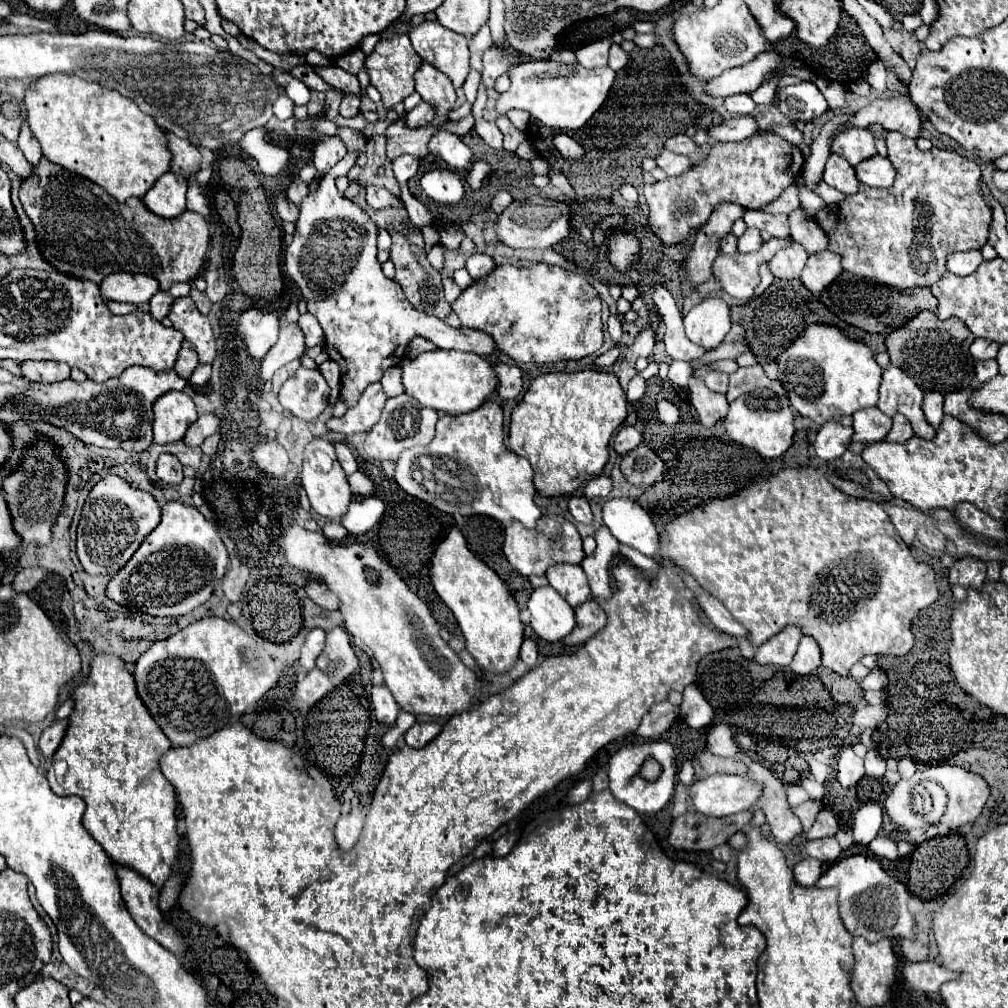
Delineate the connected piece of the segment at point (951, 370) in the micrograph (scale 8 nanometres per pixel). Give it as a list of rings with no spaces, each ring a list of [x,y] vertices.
[[[922,311],[904,327],[892,331],[886,337],[886,347],[892,365],[900,367],[908,377],[916,381],[922,391],[936,391],[946,395],[958,389],[972,387],[974,383],[974,359],[970,357],[970,345],[974,341],[972,331],[960,321],[946,325],[932,311]]]

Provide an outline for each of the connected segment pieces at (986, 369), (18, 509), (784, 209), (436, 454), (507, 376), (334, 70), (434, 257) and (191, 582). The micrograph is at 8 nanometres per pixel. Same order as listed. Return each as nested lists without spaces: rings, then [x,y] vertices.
[[[988,359],[988,361],[978,361],[978,363],[976,363],[976,379],[978,379],[980,383],[992,379],[996,373],[998,373],[998,363],[996,363],[996,359]]]
[[[44,439],[36,441],[36,445],[28,449],[28,455],[24,463],[18,467],[18,471],[4,479],[4,497],[12,511],[14,529],[22,535],[22,545],[18,547],[18,551],[24,549],[28,543],[46,545],[48,541],[52,541],[52,525],[62,509],[64,491],[66,467],[62,459],[56,455],[56,447],[50,441],[48,445],[44,445]]]
[[[793,185],[787,188],[785,194],[781,195],[779,199],[764,206],[762,209],[771,214],[781,213],[789,215],[798,208],[800,208],[799,189],[797,185]]]
[[[486,401],[478,409],[464,415],[440,415],[436,437],[426,447],[406,449],[396,461],[394,481],[414,495],[444,513],[454,509],[460,515],[488,515],[496,521],[518,519],[532,529],[542,511],[534,505],[534,471],[530,463],[504,445],[502,409],[494,401]]]
[[[496,365],[494,367],[500,383],[498,383],[498,395],[502,399],[514,399],[522,391],[522,371],[516,365]]]
[[[336,65],[322,67],[322,69],[314,67],[314,71],[316,71],[330,87],[334,87],[334,89],[338,89],[338,91],[342,91],[342,93],[348,93],[348,95],[360,95],[360,97],[362,97],[362,89],[358,87],[360,81],[358,81],[356,75],[344,71],[344,69],[340,69],[340,67],[336,67]]]
[[[435,245],[431,251],[426,254],[426,258],[428,259],[430,265],[438,272],[441,272],[444,265],[444,247],[441,245]]]
[[[168,501],[162,509],[160,525],[144,539],[140,549],[126,563],[126,567],[120,569],[120,573],[108,583],[106,595],[132,611],[158,615],[158,617],[166,617],[166,615],[180,617],[210,599],[216,587],[216,581],[222,579],[226,573],[226,565],[228,565],[228,553],[218,535],[218,529],[212,523],[208,523],[206,517],[194,505],[186,505],[180,501]]]

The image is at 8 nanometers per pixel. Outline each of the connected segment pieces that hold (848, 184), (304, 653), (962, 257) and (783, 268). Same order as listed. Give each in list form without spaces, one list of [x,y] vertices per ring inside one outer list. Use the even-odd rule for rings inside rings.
[[[832,153],[826,161],[826,167],[824,167],[824,181],[842,191],[844,195],[854,195],[858,191],[858,179],[856,179],[856,173],[854,173],[854,167],[848,165],[848,161],[844,161],[844,157]]]
[[[312,629],[304,643],[302,643],[302,649],[300,649],[300,665],[306,669],[306,671],[312,671],[316,665],[316,657],[320,655],[320,651],[324,649],[324,639],[326,639],[326,633],[322,629]]]
[[[962,251],[962,253],[952,253],[948,257],[948,271],[952,271],[954,275],[968,275],[974,269],[980,267],[982,263],[982,253],[980,251]],[[950,259],[952,259],[952,267],[950,267]]]
[[[792,243],[788,249],[778,251],[778,253],[768,261],[770,273],[772,273],[776,279],[798,279],[802,267],[804,267],[806,257],[808,257],[808,253],[802,249],[802,245]]]

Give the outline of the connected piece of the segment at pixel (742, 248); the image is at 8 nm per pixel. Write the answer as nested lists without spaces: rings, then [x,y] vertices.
[[[748,227],[744,231],[742,237],[738,237],[738,251],[740,253],[752,253],[752,251],[758,251],[760,245],[762,245],[762,237],[760,237],[760,231],[754,229],[754,227]]]

